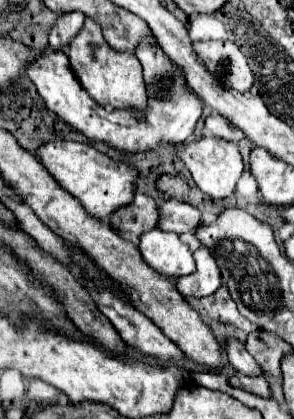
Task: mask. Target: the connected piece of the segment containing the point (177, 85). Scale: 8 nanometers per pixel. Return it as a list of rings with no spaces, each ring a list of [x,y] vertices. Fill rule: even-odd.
[[[155,36],[143,38],[135,48],[135,56],[143,64],[143,80],[147,88],[147,116],[143,116],[143,120],[135,120],[135,112],[107,112],[103,106],[95,104],[75,78],[63,50],[53,52],[51,48],[45,48],[31,64],[27,64],[27,76],[37,86],[37,92],[47,102],[47,108],[91,140],[105,142],[123,152],[153,150],[161,142],[171,146],[189,140],[203,114],[203,100],[195,96],[195,92],[187,86],[183,72],[179,72],[179,68],[171,64],[171,58],[159,48],[159,44],[155,44]]]

